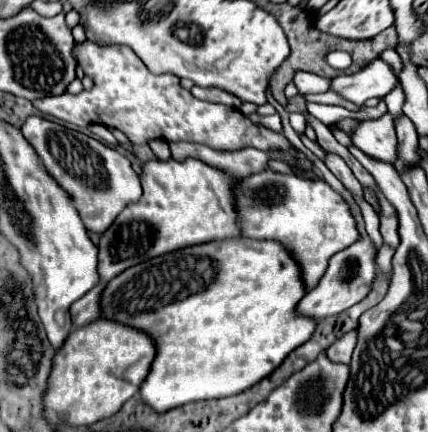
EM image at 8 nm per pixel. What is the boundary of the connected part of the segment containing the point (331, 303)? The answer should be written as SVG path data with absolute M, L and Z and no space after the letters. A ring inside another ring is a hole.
M269 89L266 91L266 97L267 101L275 107L277 113L281 117L285 137L295 148L302 151L311 162L313 162L313 166L316 167L316 170L320 175L323 175L323 179L348 203L357 222L357 229L359 233L362 233L362 238L360 238L358 242L354 242L352 246L348 246L346 250L340 250L338 254L334 254L334 256L330 258L328 270L326 270L324 276L320 278L318 286L316 286L314 290L306 292L306 296L304 296L304 298L298 302L298 306L296 306L296 312L298 312L298 314L308 316L308 318L312 318L312 320L320 320L320 318L326 318L326 316L340 314L342 310L346 310L346 308L354 306L356 302L360 302L360 300L370 292L372 280L374 280L374 276L376 276L376 264L374 264L374 256L376 256L376 252L374 252L374 246L372 246L372 242L370 242L370 238L368 238L368 234L366 234L365 223L360 208L350 192L348 192L343 184L332 174L332 172L330 172L324 162L304 146L299 135L290 126L289 113L287 113L284 107L274 99Z

